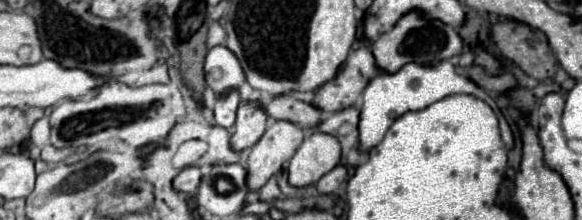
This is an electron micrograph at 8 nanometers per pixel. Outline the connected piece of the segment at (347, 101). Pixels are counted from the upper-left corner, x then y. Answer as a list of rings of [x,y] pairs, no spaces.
[[[363,45],[349,53],[345,67],[339,69],[335,79],[317,89],[317,97],[313,103],[327,113],[353,107],[361,91],[367,87],[369,79],[373,79],[373,75],[377,73],[379,69],[375,65],[373,53],[369,51],[369,47]]]

